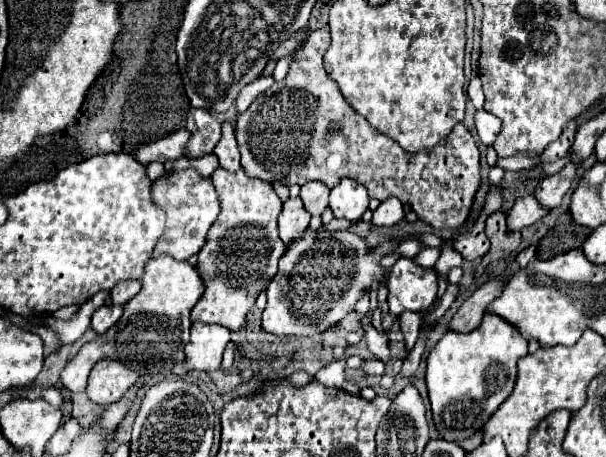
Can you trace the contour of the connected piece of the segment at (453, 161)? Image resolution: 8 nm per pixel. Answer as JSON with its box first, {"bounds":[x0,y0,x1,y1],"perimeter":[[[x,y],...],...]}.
{"bounds":[236,28,480,230],"perimeter":[[[320,28],[310,32],[306,44],[296,52],[290,64],[290,72],[284,80],[272,84],[266,92],[262,92],[252,106],[238,116],[236,138],[242,154],[242,168],[248,176],[266,180],[270,184],[306,184],[310,180],[320,180],[328,188],[334,188],[342,178],[352,178],[368,188],[368,194],[376,200],[386,200],[390,196],[398,198],[402,204],[408,204],[416,216],[434,226],[434,228],[450,228],[460,230],[470,206],[474,202],[474,194],[480,188],[480,162],[478,162],[478,146],[470,134],[470,130],[458,122],[448,138],[436,144],[432,150],[422,150],[416,154],[406,152],[398,142],[380,134],[376,128],[368,124],[366,118],[356,114],[352,106],[340,94],[340,88],[324,70],[322,56],[330,46],[330,28]]]}

